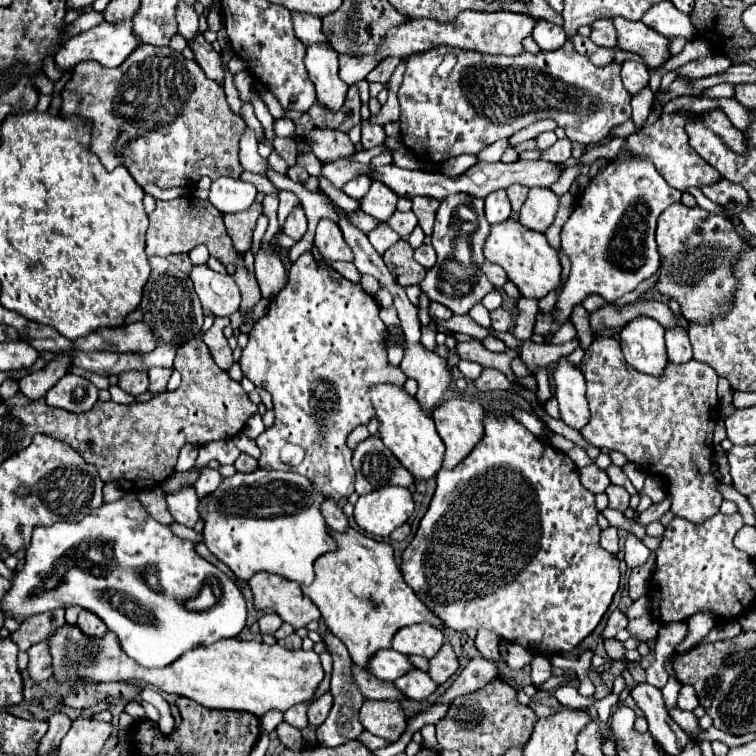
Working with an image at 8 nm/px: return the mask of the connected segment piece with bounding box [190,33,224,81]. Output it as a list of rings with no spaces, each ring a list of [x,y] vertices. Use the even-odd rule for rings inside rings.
[[[196,33],[190,49],[192,49],[192,53],[194,53],[194,59],[200,63],[200,67],[204,67],[204,73],[206,73],[210,79],[220,79],[220,81],[224,79],[220,55],[212,49],[212,45],[204,39],[202,33]]]

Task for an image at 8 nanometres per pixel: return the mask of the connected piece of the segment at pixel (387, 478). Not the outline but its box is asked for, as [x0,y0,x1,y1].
[352,435,414,495]

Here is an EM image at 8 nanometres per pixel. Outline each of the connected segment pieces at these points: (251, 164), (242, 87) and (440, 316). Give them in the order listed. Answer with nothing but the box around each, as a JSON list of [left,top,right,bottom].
[[240,129,268,175],[234,71,252,101],[430,301,454,321]]

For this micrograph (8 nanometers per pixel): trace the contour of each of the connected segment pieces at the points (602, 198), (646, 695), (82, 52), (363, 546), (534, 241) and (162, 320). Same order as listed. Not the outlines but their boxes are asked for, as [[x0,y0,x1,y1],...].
[[556,149,682,325],[630,681,690,755],[56,21,142,69],[302,527,442,667],[484,219,560,297],[138,257,204,349]]

